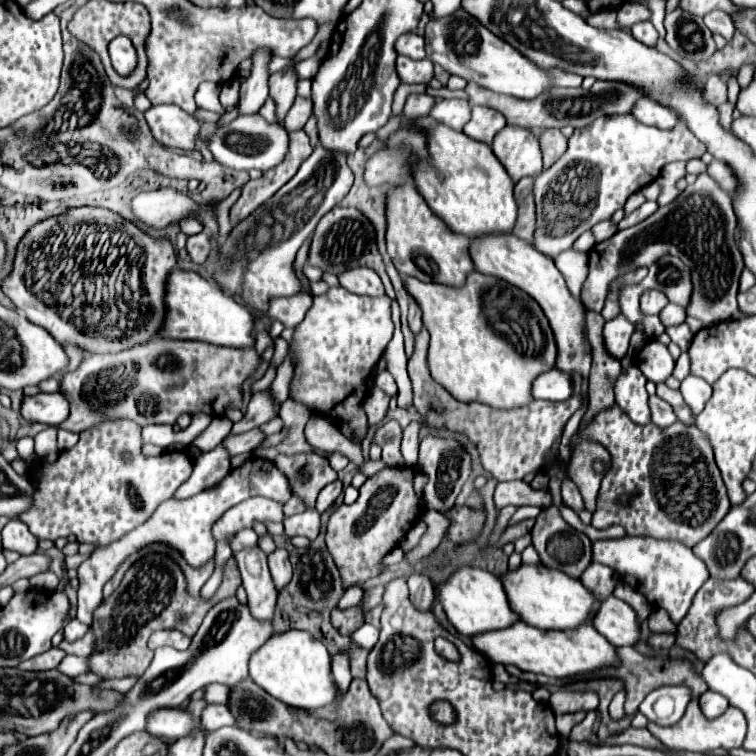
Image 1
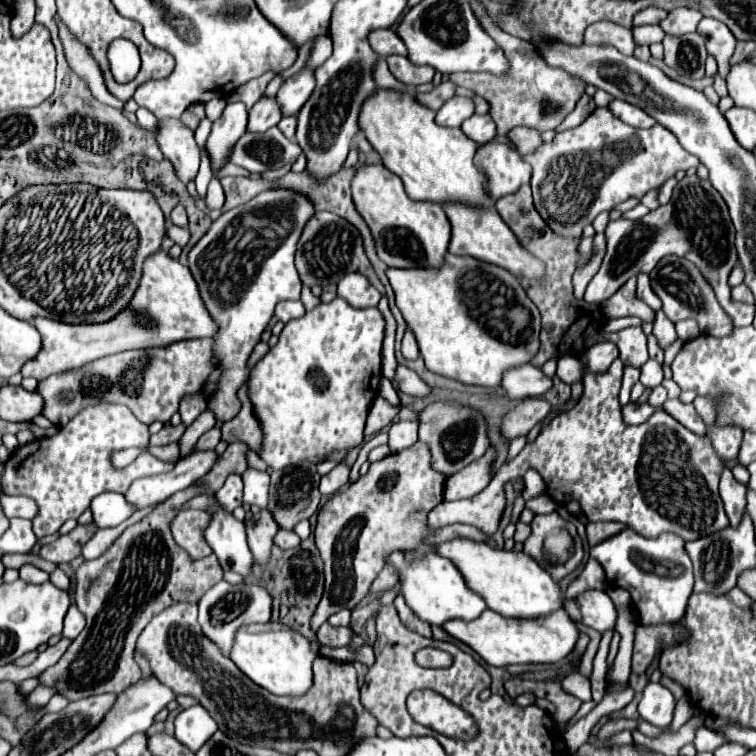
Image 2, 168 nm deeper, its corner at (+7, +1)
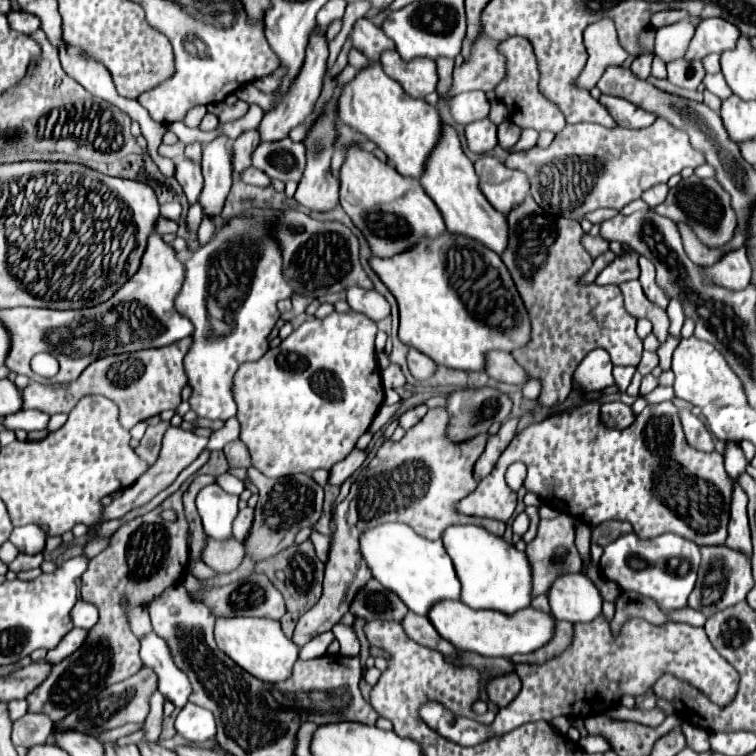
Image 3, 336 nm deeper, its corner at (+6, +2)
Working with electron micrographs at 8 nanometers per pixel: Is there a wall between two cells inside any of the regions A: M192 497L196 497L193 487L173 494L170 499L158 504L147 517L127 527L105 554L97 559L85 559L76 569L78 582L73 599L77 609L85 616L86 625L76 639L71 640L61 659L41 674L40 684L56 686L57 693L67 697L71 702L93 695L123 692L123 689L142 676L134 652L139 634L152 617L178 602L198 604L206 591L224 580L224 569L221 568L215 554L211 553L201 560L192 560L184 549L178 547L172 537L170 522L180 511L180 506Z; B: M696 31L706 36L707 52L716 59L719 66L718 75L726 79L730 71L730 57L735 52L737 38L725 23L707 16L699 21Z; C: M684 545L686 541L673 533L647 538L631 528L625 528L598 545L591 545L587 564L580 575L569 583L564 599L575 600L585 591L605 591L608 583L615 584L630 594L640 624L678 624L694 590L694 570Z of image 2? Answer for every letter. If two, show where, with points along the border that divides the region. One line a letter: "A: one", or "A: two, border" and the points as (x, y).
A: one
B: one
C: two, border (590, 558), (593, 557), (601, 565), (607, 583)

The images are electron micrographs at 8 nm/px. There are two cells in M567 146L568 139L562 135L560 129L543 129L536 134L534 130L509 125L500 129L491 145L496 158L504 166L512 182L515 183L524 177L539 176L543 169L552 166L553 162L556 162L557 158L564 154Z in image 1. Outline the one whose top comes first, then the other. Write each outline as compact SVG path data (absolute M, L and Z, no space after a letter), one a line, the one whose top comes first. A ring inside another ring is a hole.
M507 125L496 134L491 147L512 182L539 176L543 170L540 143L534 130Z
M543 129L537 134L542 153L543 169L552 166L560 158L568 146L568 139L562 135L560 129Z

